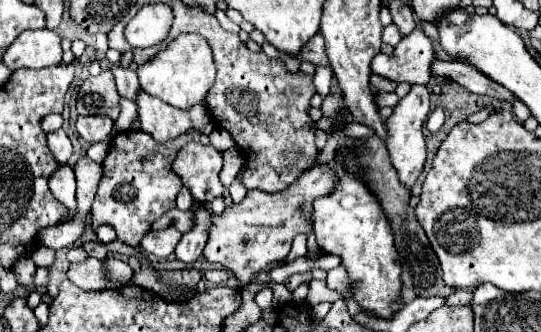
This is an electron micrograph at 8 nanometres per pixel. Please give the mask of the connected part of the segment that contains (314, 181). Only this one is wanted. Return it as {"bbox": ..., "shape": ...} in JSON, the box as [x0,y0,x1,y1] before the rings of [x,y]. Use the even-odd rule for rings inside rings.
{"bbox":[203,163,337,287],"shape":[[[317,163],[309,171],[301,173],[293,185],[277,193],[263,193],[263,191],[247,191],[245,199],[239,205],[225,209],[219,217],[211,215],[211,231],[209,241],[203,249],[203,255],[211,263],[219,263],[225,269],[233,271],[245,287],[255,273],[267,271],[269,265],[285,261],[291,251],[291,243],[295,235],[303,233],[309,235],[313,231],[311,217],[313,217],[313,201],[315,197],[325,197],[333,193],[337,187],[337,175],[331,165]]]}

